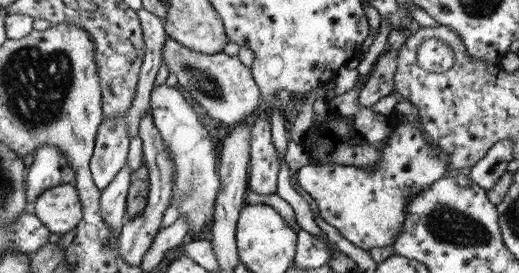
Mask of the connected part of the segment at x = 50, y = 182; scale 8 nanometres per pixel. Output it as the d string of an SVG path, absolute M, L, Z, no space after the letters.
M41 146L36 151L25 179L25 199L30 212L43 191L75 182L75 170L58 147Z

